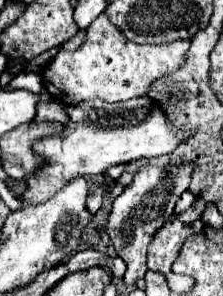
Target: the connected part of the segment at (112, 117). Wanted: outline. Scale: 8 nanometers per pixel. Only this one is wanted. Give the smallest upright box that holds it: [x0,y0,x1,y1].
[19,97,191,203]

